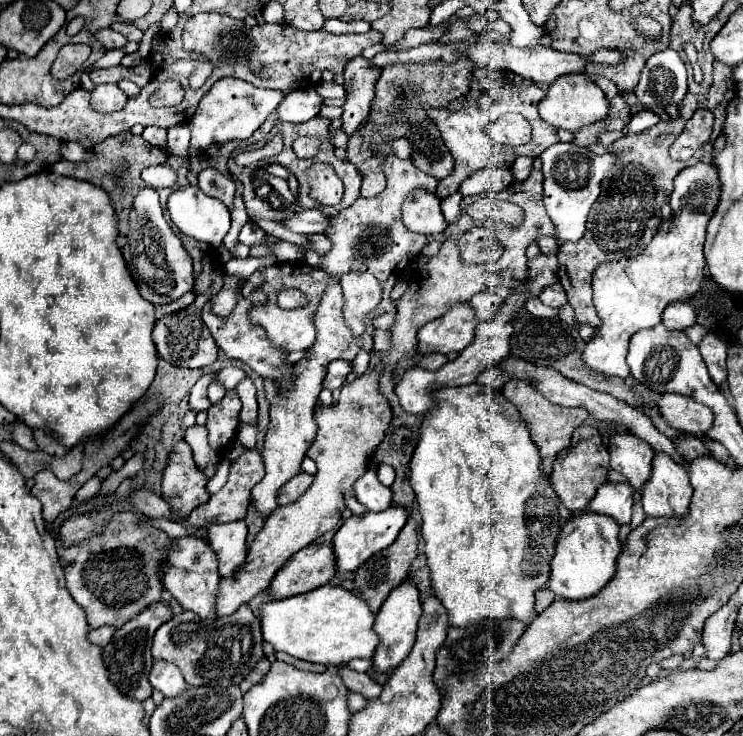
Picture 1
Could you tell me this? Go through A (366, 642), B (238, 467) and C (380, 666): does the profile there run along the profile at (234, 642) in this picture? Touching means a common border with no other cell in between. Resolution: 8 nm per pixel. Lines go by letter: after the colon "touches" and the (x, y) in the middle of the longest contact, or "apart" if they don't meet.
A: touches (261, 631)
B: apart
C: apart

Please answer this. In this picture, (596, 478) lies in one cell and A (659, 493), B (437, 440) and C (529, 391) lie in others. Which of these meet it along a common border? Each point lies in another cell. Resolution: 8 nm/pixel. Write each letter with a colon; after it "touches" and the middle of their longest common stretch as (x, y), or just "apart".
A: apart
B: touches (553, 488)
C: touches (565, 448)

